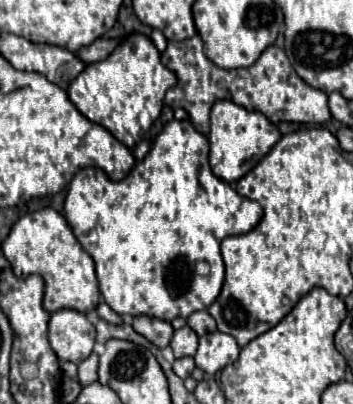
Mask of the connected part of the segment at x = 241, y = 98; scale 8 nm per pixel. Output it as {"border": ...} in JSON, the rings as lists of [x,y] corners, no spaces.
{"border":[[[194,35],[184,41],[170,41],[166,53],[162,53],[162,63],[174,71],[176,85],[168,89],[164,103],[170,107],[182,107],[190,113],[192,125],[208,135],[210,131],[210,107],[218,99],[232,99],[238,105],[264,113],[272,123],[296,121],[296,123],[326,123],[332,115],[328,109],[328,95],[320,89],[306,85],[298,73],[292,69],[286,53],[278,45],[270,45],[254,65],[246,69],[220,69],[202,53],[202,39]]]}

